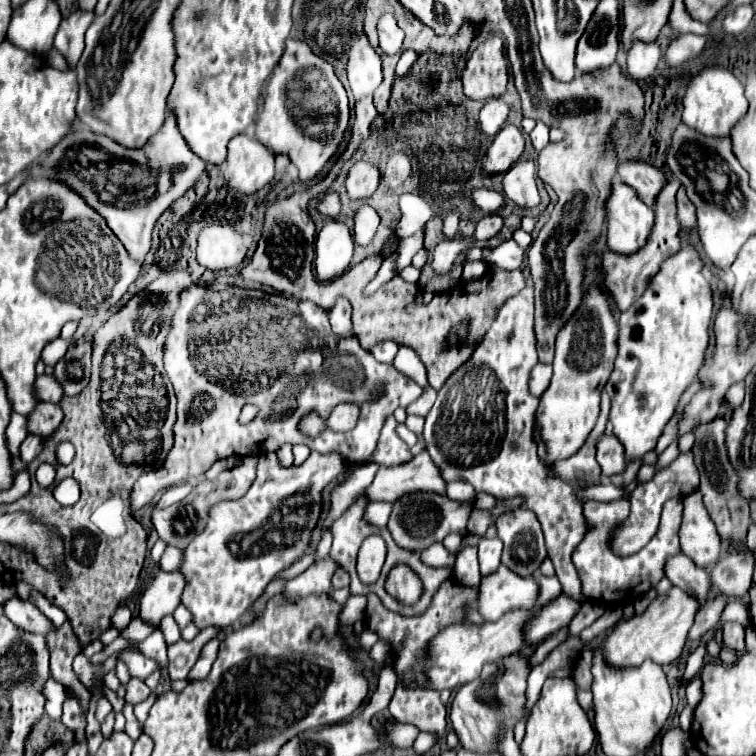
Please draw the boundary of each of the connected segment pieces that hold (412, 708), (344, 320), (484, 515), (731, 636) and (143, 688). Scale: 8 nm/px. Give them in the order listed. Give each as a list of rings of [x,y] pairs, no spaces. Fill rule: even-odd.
[[[396,688],[390,702],[390,714],[398,722],[414,724],[420,730],[434,730],[438,736],[446,726],[446,706],[440,702],[440,694],[424,688]]]
[[[340,296],[336,300],[336,304],[334,304],[334,308],[328,310],[328,318],[330,318],[330,326],[332,326],[334,334],[338,334],[338,336],[352,334],[350,312],[352,312],[352,306],[350,306],[350,302],[344,296]]]
[[[474,510],[474,514],[470,514],[470,518],[468,518],[468,530],[466,532],[484,536],[484,532],[488,530],[490,524],[494,524],[494,522],[490,522],[490,512]]]
[[[728,622],[724,624],[722,628],[722,634],[724,634],[724,646],[734,650],[734,652],[744,652],[746,650],[746,640],[744,640],[744,634],[746,628],[738,622]]]
[[[130,678],[130,682],[128,682],[124,688],[126,688],[124,700],[126,700],[128,704],[138,704],[138,702],[146,700],[148,694],[150,694],[148,686],[146,686],[140,678]]]

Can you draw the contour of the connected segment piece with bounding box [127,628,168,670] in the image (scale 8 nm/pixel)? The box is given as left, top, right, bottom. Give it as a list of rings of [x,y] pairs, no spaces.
[[[159,628],[146,640],[140,642],[137,647],[130,648],[127,651],[142,652],[145,656],[156,660],[161,670],[168,667],[167,645]]]

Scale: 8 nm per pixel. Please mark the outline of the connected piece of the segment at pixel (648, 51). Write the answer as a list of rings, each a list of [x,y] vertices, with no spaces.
[[[636,42],[632,54],[628,56],[628,66],[626,66],[624,74],[630,76],[632,80],[644,80],[644,78],[652,76],[652,72],[656,70],[660,56],[662,56],[662,50],[658,44],[642,46],[642,42]]]

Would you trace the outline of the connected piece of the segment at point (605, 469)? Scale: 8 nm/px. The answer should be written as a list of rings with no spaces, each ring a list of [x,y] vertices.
[[[602,434],[596,440],[596,460],[598,460],[604,476],[624,472],[626,462],[624,462],[624,448],[620,446],[620,440],[616,436]]]

